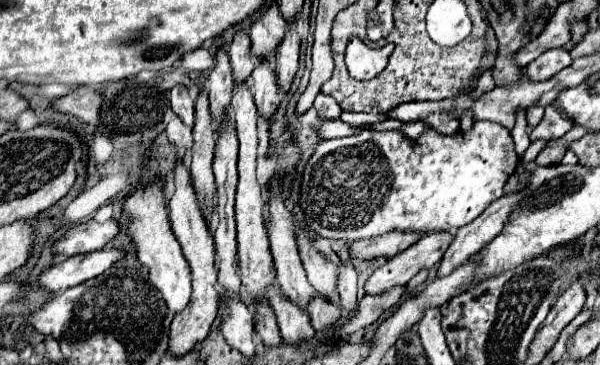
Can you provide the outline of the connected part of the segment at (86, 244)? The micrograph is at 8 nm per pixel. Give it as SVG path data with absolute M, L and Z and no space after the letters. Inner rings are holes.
M110 218L106 222L88 220L88 222L82 222L82 224L76 224L74 228L70 228L54 244L54 252L58 258L70 258L76 254L100 250L106 244L110 244L118 236L118 232L120 232L120 226L114 218Z

